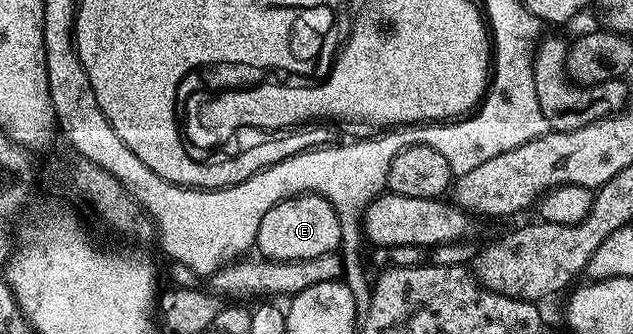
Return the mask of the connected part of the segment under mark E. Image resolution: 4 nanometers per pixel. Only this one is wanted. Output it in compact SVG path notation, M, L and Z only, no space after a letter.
M300 193L298 197L288 197L259 223L255 249L262 258L271 261L301 261L332 254L341 245L341 224L335 207L327 198L318 193Z

